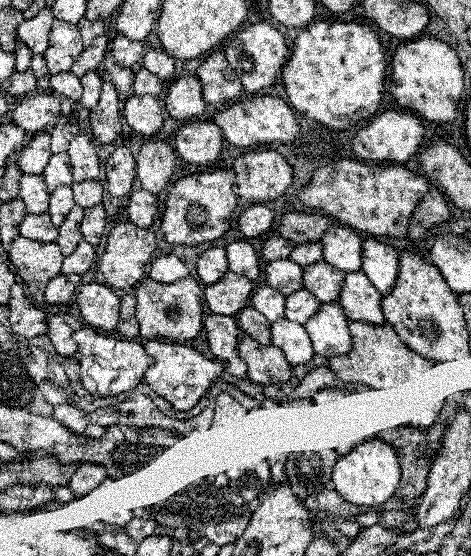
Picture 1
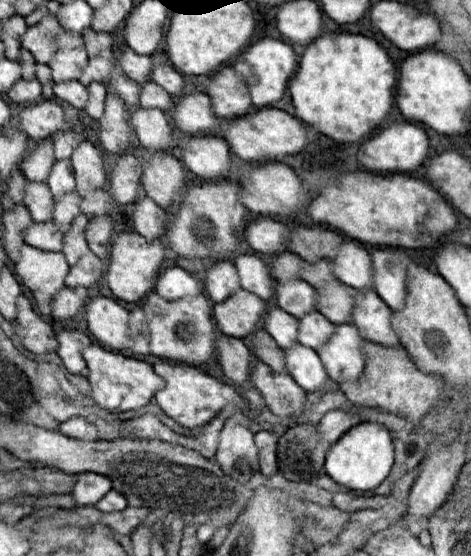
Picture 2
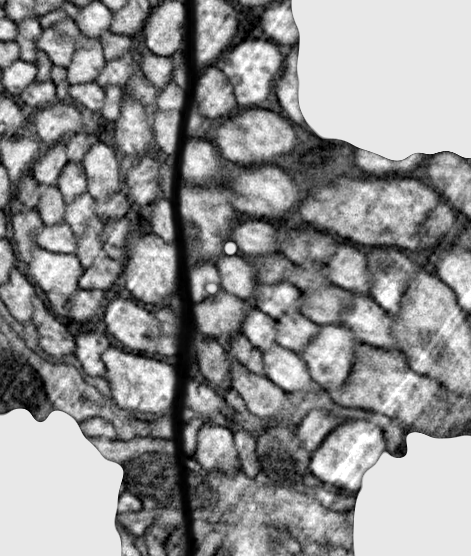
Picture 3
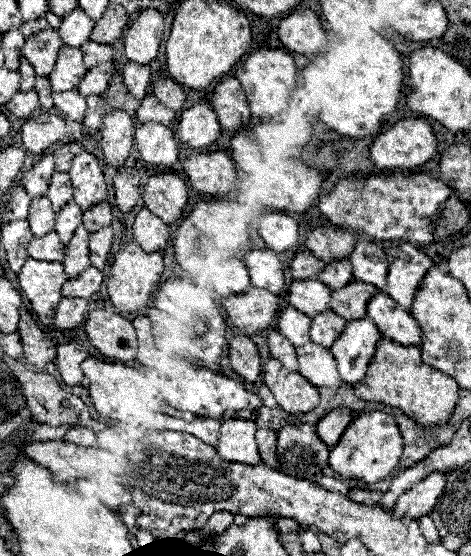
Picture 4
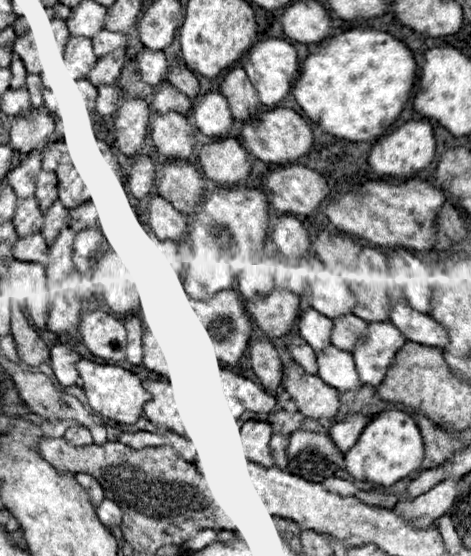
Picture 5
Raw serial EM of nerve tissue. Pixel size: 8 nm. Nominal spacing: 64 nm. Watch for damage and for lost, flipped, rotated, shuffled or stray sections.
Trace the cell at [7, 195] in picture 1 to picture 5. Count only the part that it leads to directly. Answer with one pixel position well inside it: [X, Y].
[3, 211]

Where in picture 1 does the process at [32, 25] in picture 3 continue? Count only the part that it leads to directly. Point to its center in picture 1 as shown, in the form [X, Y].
[7, 22]

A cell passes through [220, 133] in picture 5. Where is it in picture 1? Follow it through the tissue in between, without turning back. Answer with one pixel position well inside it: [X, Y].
[184, 100]

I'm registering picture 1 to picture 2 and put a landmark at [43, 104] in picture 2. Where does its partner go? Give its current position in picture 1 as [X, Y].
[41, 99]

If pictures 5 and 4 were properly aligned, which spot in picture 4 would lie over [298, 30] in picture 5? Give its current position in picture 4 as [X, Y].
[297, 39]

